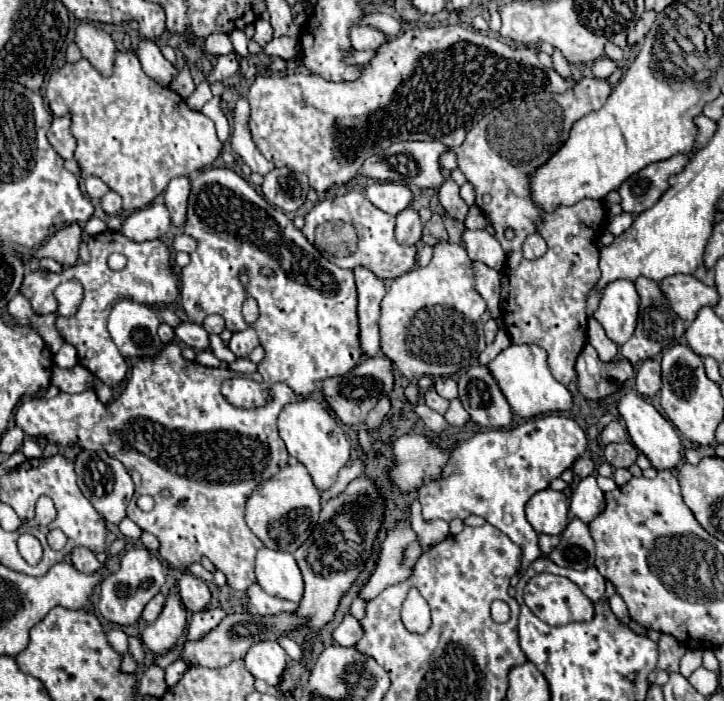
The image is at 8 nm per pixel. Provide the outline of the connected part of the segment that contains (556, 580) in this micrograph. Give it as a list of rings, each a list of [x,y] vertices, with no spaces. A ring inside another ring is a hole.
[[[540,573],[532,577],[524,589],[524,601],[530,607],[532,613],[536,613],[544,623],[548,625],[568,625],[568,623],[582,623],[592,619],[594,607],[592,601],[572,583],[570,579],[564,579],[560,575],[550,575],[550,573]]]

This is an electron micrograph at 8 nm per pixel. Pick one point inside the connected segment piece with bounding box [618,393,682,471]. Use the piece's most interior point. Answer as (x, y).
(654, 435)

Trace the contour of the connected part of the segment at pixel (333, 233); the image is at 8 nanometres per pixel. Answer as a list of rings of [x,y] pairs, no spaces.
[[[348,191],[346,195],[340,195],[332,201],[320,201],[316,207],[306,215],[306,223],[302,229],[304,237],[332,263],[344,269],[354,269],[356,265],[370,267],[380,279],[396,279],[410,269],[416,267],[416,247],[402,247],[394,237],[394,217],[374,207],[362,193]]]

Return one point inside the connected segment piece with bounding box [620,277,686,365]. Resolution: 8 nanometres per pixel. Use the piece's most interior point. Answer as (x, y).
(659, 327)

